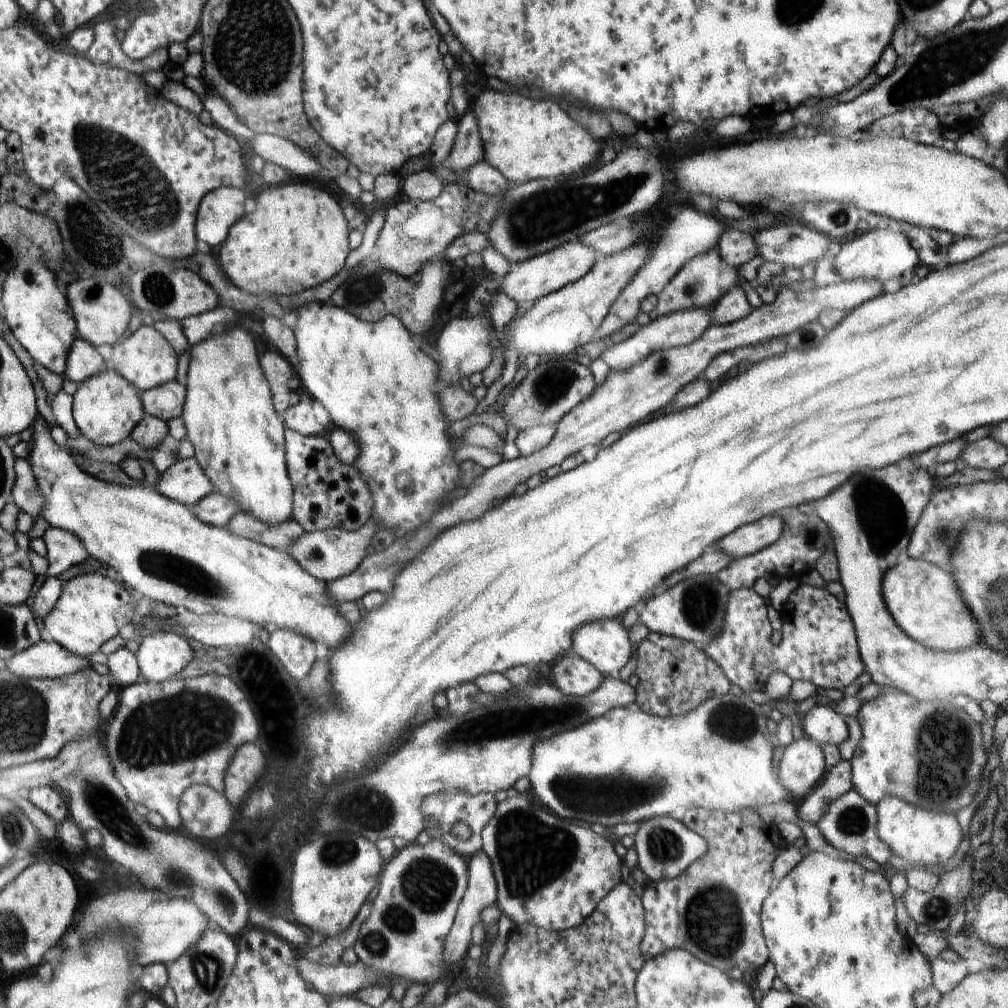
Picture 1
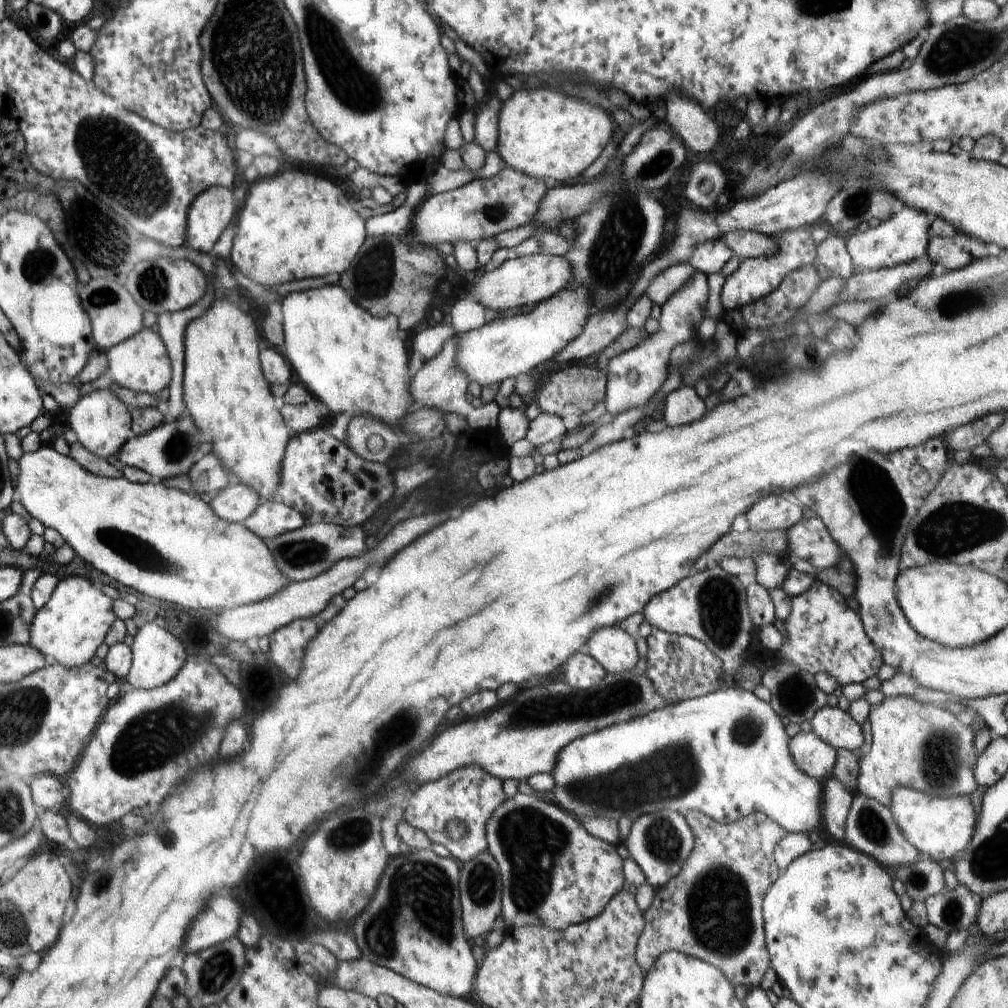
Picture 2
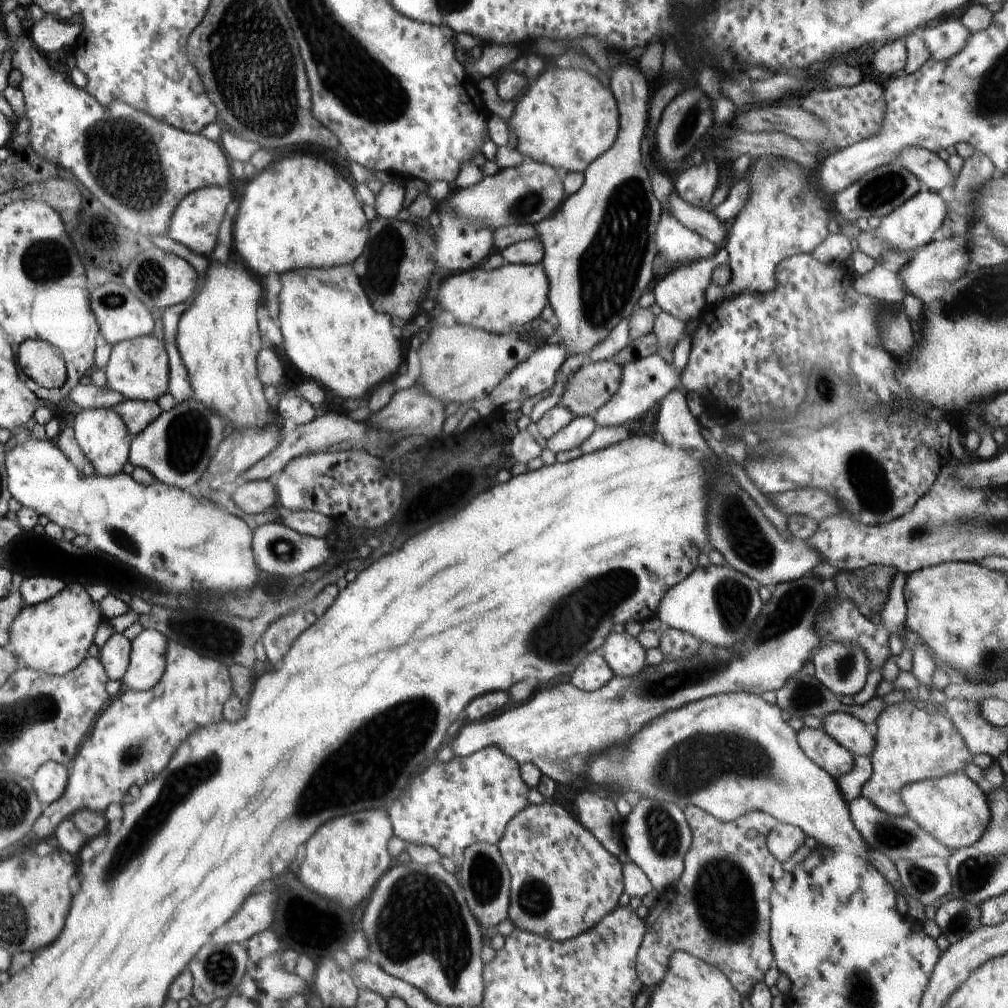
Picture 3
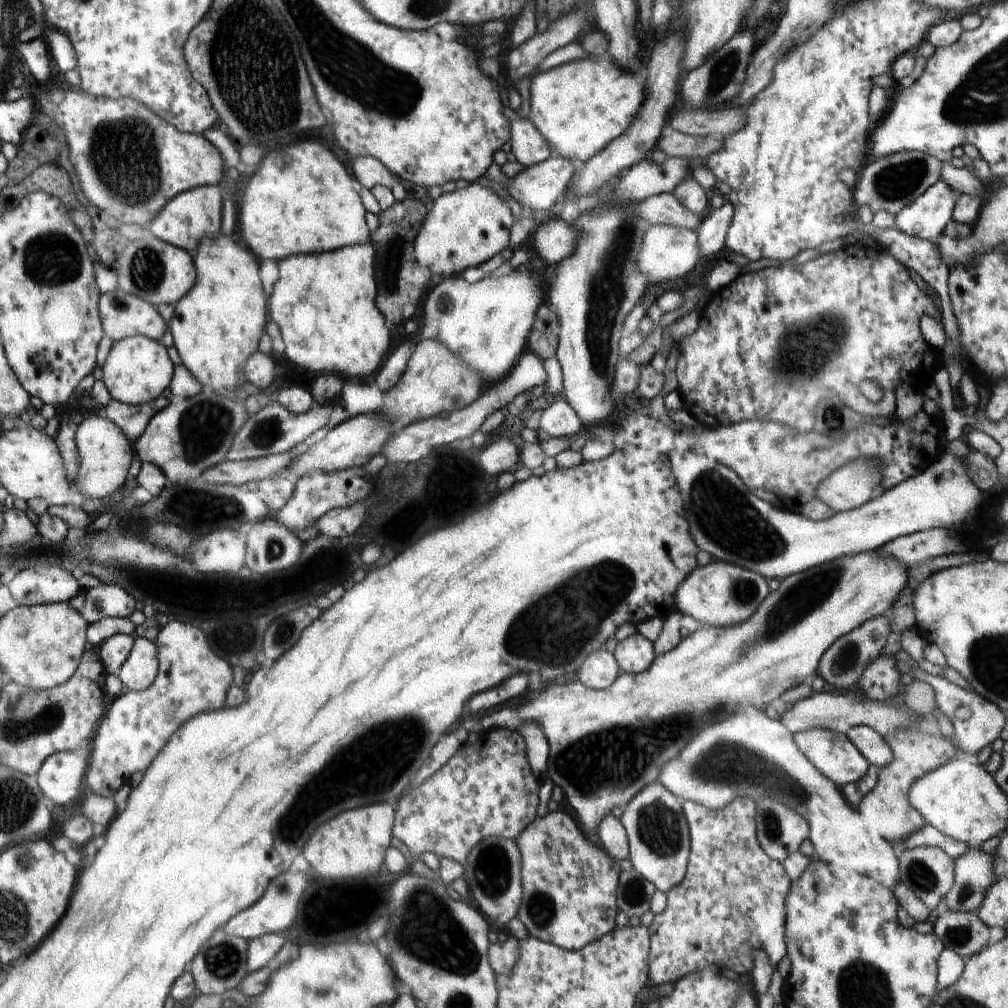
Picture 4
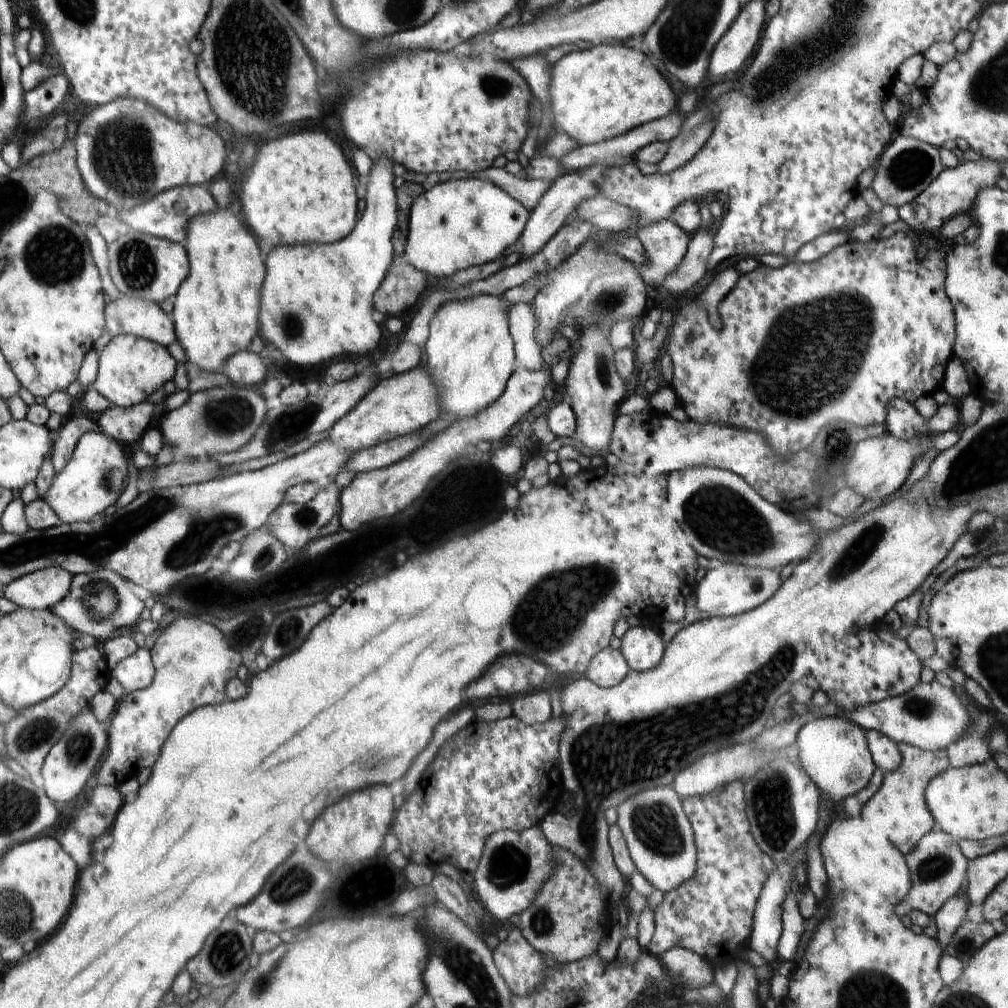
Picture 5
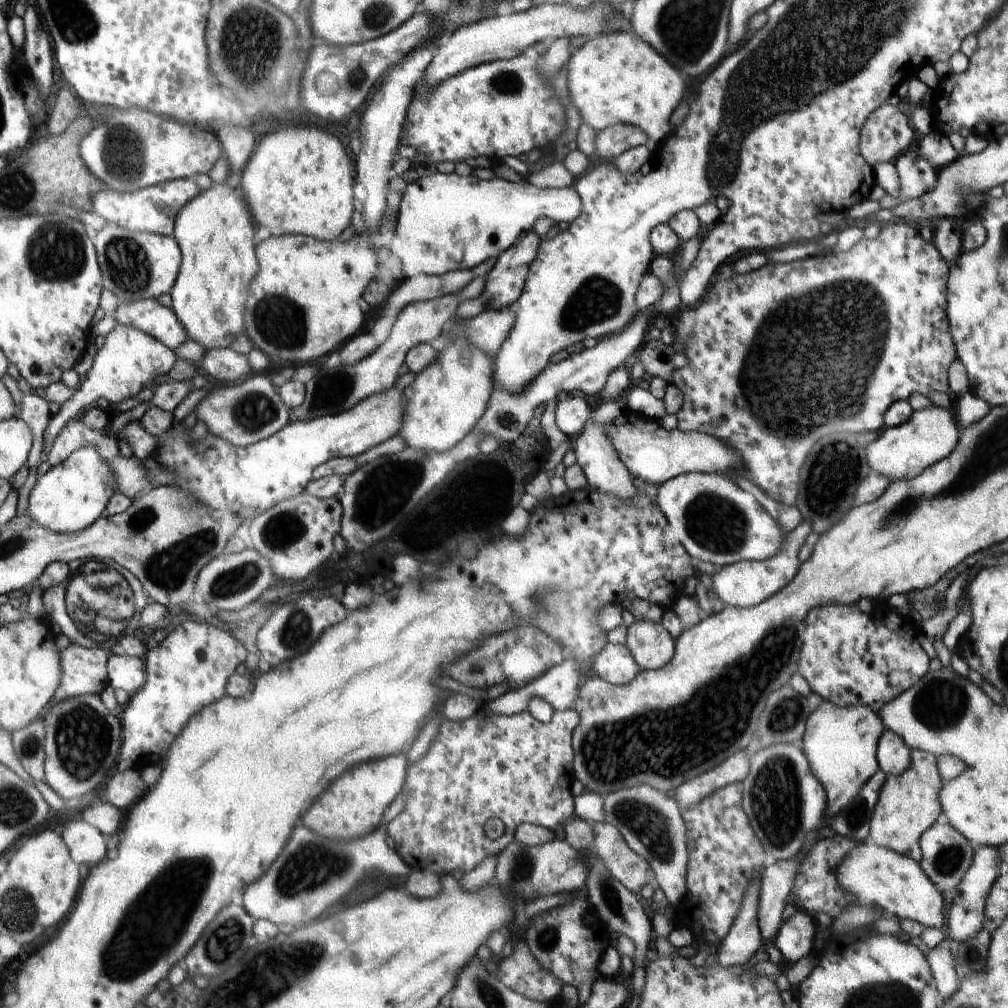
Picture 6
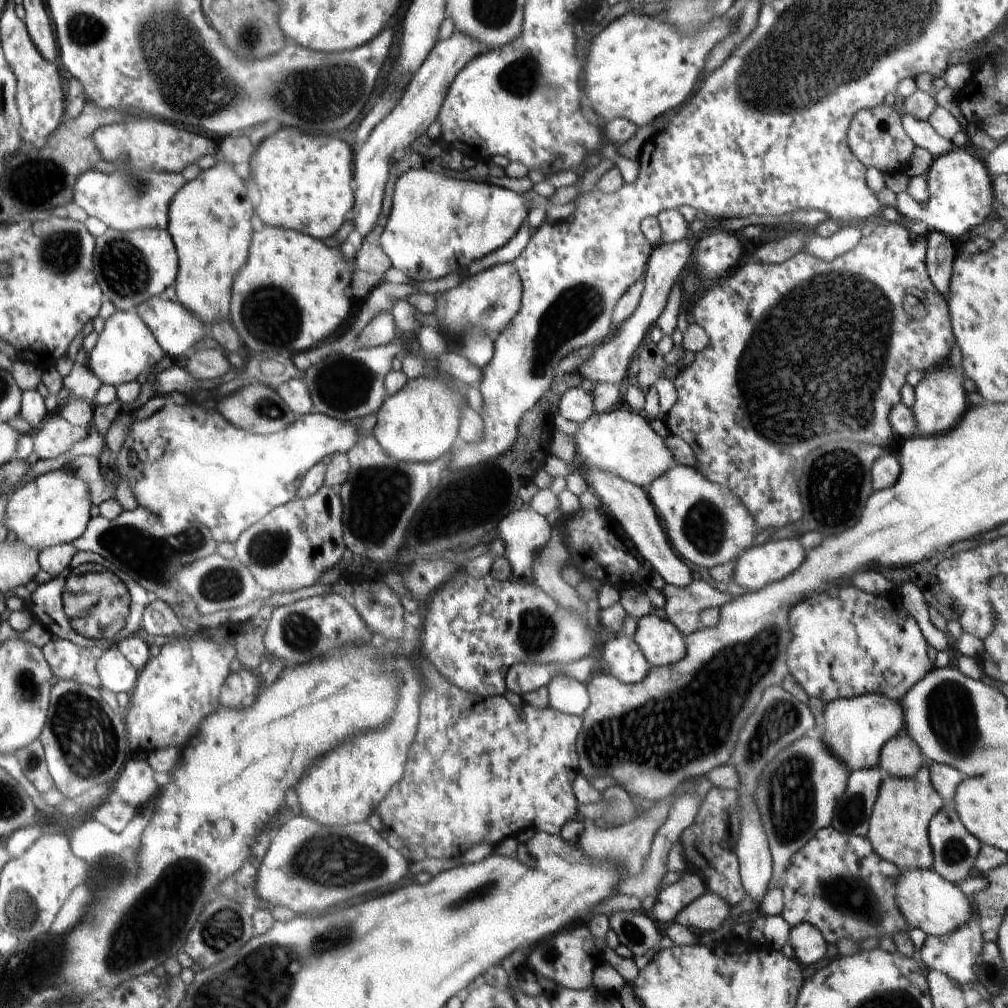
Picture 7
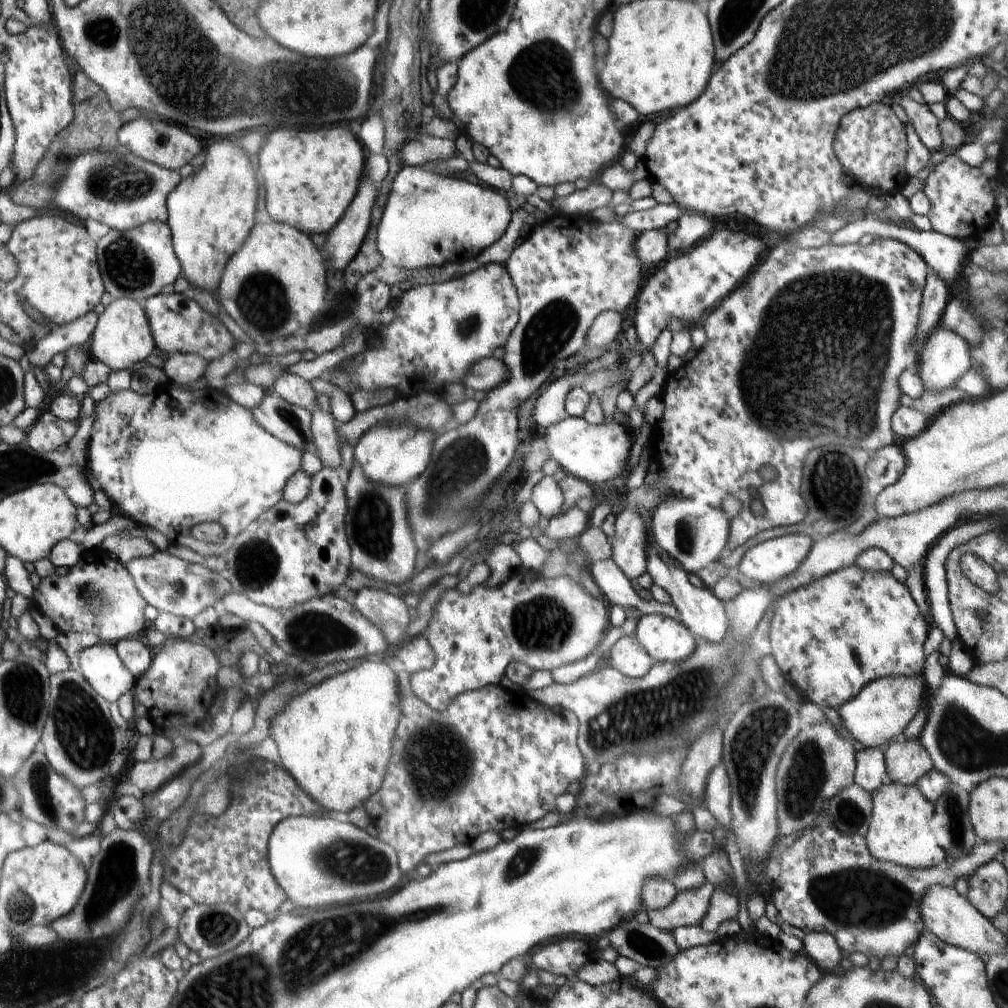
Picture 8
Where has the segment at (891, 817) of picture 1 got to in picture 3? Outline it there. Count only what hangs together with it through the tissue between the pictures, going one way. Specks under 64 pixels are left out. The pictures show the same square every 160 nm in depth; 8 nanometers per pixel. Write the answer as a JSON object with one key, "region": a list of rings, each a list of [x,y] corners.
{"region":[[[963,771],[908,784],[901,796],[904,806],[908,808],[907,816],[938,838],[951,854],[960,846],[970,847],[979,842],[992,818],[986,792]]]}

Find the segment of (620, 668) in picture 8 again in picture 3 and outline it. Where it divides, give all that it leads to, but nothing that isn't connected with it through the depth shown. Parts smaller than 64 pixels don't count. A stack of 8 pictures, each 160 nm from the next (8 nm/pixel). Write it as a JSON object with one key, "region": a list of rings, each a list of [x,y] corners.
{"region":[[[594,651],[585,656],[580,666],[574,670],[571,684],[585,692],[592,692],[604,688],[614,676],[606,664],[606,658]]]}

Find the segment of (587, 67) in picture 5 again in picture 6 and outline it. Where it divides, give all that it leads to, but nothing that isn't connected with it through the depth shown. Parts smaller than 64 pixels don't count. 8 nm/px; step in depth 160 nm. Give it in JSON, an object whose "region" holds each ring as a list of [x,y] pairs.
{"region":[[[634,30],[624,32],[602,32],[594,38],[590,38],[584,46],[580,46],[568,62],[568,91],[569,99],[580,112],[583,124],[592,126],[596,132],[600,132],[612,124],[628,124],[638,126],[646,132],[648,145],[654,152],[656,144],[666,136],[672,134],[670,117],[678,106],[678,102],[684,96],[684,90],[688,85],[688,79],[678,72],[678,68],[672,66],[658,50],[654,50],[648,42],[640,38]]]}

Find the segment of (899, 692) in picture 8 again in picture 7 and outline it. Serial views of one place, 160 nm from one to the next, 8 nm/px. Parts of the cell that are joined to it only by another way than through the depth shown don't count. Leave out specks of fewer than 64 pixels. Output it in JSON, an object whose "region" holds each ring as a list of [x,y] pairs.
{"region":[[[868,693],[851,699],[838,699],[825,703],[823,720],[817,733],[848,772],[874,769],[879,763],[884,744],[903,728],[902,707],[880,693]]]}

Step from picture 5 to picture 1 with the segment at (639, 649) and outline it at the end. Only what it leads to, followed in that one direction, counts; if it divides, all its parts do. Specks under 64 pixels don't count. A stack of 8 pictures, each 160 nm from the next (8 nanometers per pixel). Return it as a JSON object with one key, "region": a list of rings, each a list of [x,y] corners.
{"region":[[[602,619],[600,622],[594,621],[582,626],[579,626],[571,638],[571,650],[588,661],[592,666],[599,670],[604,678],[614,677],[619,678],[619,672],[630,658],[634,656],[635,645],[630,642],[628,630],[624,628],[622,623],[616,619]]]}

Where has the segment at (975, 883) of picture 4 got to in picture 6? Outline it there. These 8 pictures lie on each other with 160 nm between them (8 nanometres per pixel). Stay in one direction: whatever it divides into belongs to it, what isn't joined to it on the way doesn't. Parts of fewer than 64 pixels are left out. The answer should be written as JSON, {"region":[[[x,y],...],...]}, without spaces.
{"region":[[[946,941],[926,953],[928,966],[930,966],[941,1000],[950,998],[960,986],[960,980],[955,972],[957,960],[954,959],[954,955],[953,947]]]}

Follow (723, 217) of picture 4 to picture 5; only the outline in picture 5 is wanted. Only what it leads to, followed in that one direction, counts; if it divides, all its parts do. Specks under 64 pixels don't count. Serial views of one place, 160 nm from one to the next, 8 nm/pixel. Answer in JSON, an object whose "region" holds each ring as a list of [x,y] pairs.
{"region":[[[715,228],[699,229],[691,240],[683,262],[663,285],[669,292],[682,293],[689,290],[707,274],[709,259],[714,249]]]}

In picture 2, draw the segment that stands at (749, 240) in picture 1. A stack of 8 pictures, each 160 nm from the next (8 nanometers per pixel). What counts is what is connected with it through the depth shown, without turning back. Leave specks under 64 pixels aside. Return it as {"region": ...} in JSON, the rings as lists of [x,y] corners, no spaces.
{"region":[[[718,239],[697,245],[688,263],[700,273],[709,275],[719,272],[734,255],[735,252],[722,239]]]}

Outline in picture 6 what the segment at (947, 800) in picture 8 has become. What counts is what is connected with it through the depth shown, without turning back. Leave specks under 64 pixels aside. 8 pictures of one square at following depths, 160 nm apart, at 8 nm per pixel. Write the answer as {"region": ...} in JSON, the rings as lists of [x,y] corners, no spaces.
{"region":[[[936,822],[930,826],[920,838],[920,849],[922,850],[920,868],[942,893],[946,890],[956,890],[956,886],[964,879],[964,874],[968,872],[974,858],[974,850],[970,846],[970,842],[952,824],[948,823]]]}

